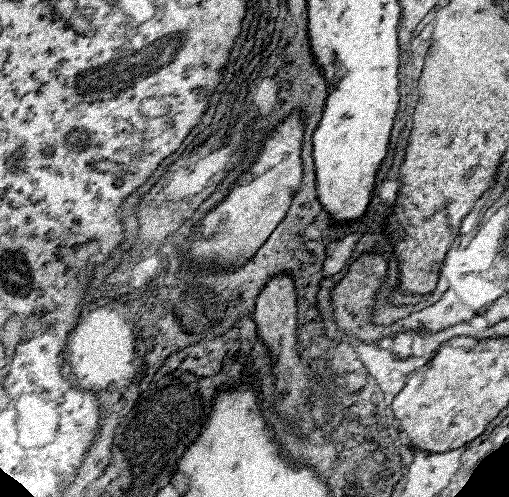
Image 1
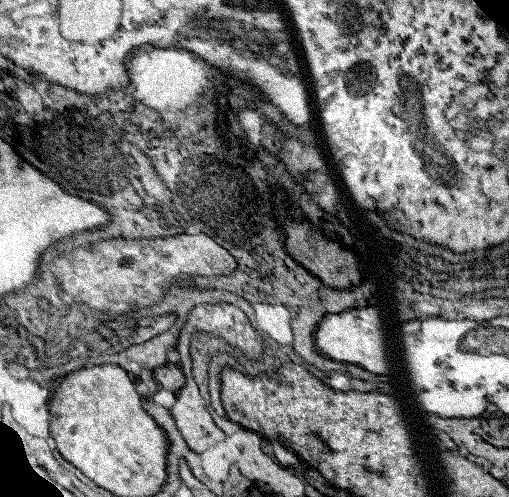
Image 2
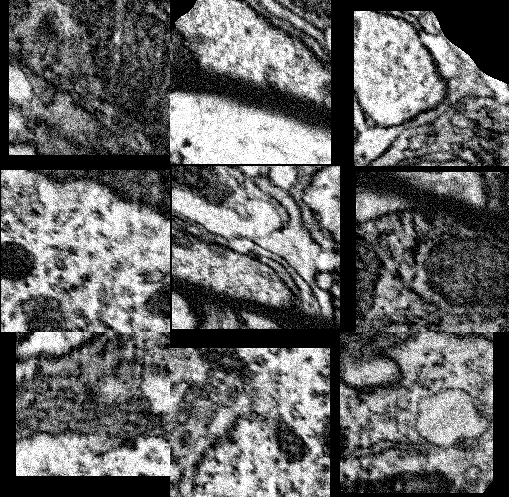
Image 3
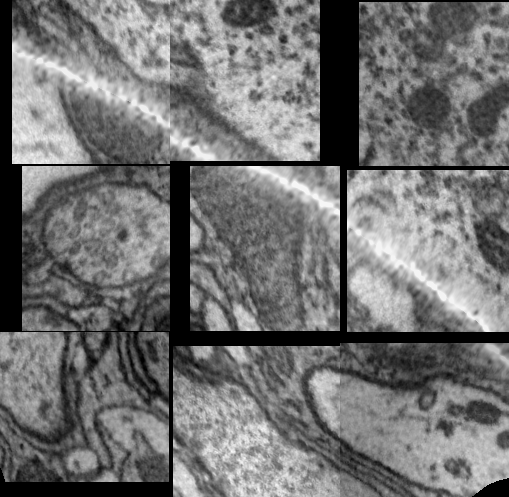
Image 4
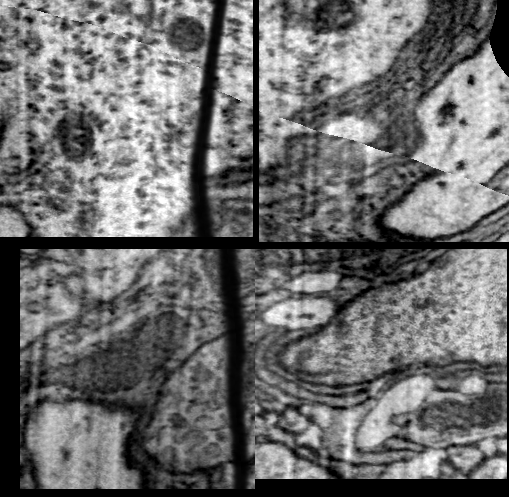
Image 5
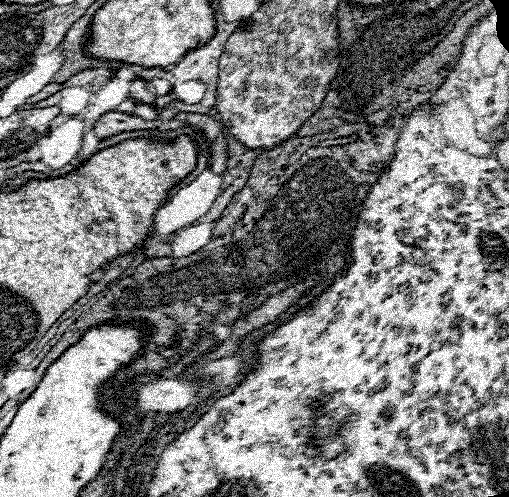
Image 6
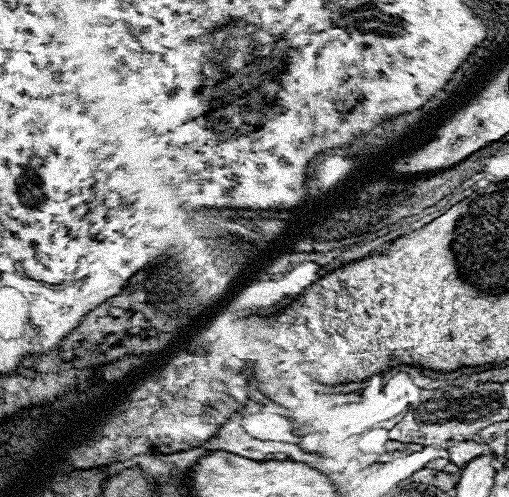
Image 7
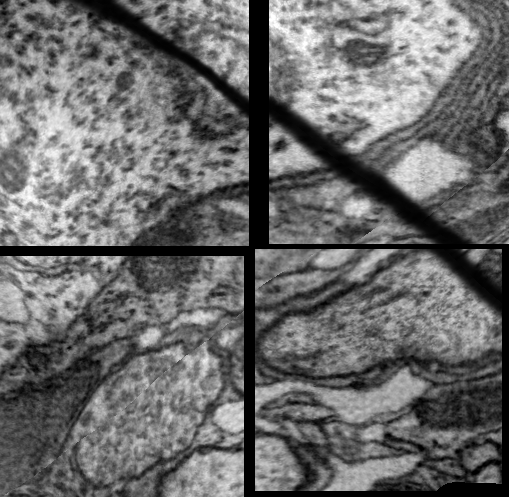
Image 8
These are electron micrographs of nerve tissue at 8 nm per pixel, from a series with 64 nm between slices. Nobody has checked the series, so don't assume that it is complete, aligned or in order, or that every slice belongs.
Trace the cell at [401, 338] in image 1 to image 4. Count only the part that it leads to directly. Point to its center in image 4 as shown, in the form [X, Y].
[94, 339]

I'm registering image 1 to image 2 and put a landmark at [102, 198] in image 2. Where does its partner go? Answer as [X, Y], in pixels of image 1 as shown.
[214, 410]

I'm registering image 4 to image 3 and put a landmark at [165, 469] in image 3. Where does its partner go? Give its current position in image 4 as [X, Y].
[402, 207]

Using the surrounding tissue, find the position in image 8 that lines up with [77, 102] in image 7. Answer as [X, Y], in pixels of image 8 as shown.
[79, 64]

